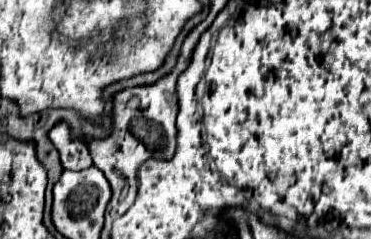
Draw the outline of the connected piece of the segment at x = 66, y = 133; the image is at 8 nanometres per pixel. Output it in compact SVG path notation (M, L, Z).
M58 122L58 124L50 130L50 140L54 142L56 148L62 148L64 144L72 142L72 138L74 138L72 128L70 128L70 124L66 124L66 122Z

